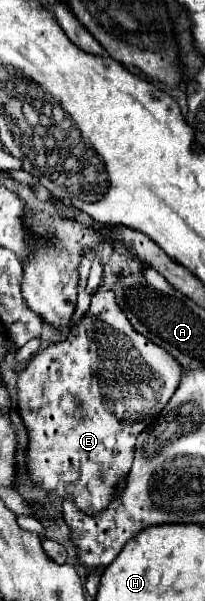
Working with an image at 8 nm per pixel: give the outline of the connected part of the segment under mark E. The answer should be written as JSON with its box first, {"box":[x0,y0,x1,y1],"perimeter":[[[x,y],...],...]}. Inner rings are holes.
{"box":[18,287,182,515],"perimeter":[[[98,287],[94,291],[94,295],[90,297],[90,309],[86,311],[84,319],[70,329],[68,339],[62,341],[62,343],[50,345],[50,347],[42,349],[42,351],[38,351],[38,355],[28,363],[28,367],[18,377],[18,407],[20,407],[20,415],[22,415],[22,419],[24,419],[26,427],[28,427],[28,433],[30,433],[30,445],[28,445],[28,475],[30,475],[30,479],[36,485],[42,485],[44,489],[58,491],[62,497],[72,497],[78,503],[78,507],[82,507],[82,511],[86,511],[88,515],[90,513],[100,513],[102,509],[108,507],[110,493],[112,493],[114,485],[120,479],[124,479],[128,475],[130,467],[132,467],[134,460],[134,447],[132,445],[134,445],[138,433],[144,431],[144,427],[150,425],[154,421],[154,417],[166,407],[166,401],[178,389],[180,379],[182,379],[182,365],[168,351],[164,351],[162,347],[154,345],[150,339],[146,339],[144,335],[140,335],[130,325],[130,321],[126,319],[126,315],[122,313],[122,309],[116,303],[114,291],[104,289],[104,287]]]}

